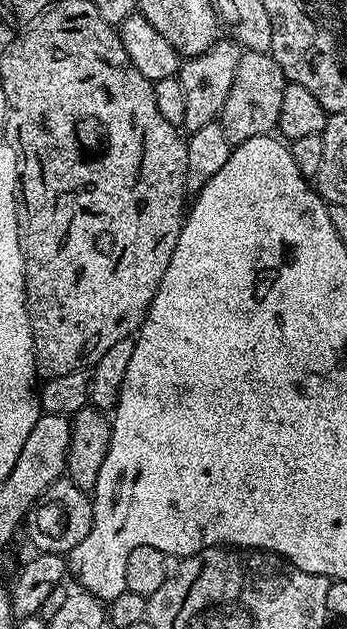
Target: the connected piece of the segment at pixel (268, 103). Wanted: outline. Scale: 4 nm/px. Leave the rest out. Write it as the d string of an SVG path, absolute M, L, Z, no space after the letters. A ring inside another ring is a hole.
M244 51L241 62L237 62L237 78L233 78L229 98L225 98L225 106L219 111L217 121L225 130L225 138L229 138L232 146L276 131L281 114L281 101L285 99L288 83L286 74L281 70L281 66L277 66L270 51Z

